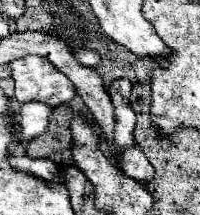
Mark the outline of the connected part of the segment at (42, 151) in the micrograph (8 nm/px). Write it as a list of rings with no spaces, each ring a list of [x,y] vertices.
[[[76,95],[66,105],[60,105],[52,111],[48,135],[42,135],[38,139],[32,139],[26,147],[26,155],[32,159],[50,159],[60,167],[74,165],[72,161],[72,133],[70,133],[70,121],[74,117],[82,117],[88,125],[98,125],[92,117],[92,113],[86,109],[84,101]]]

